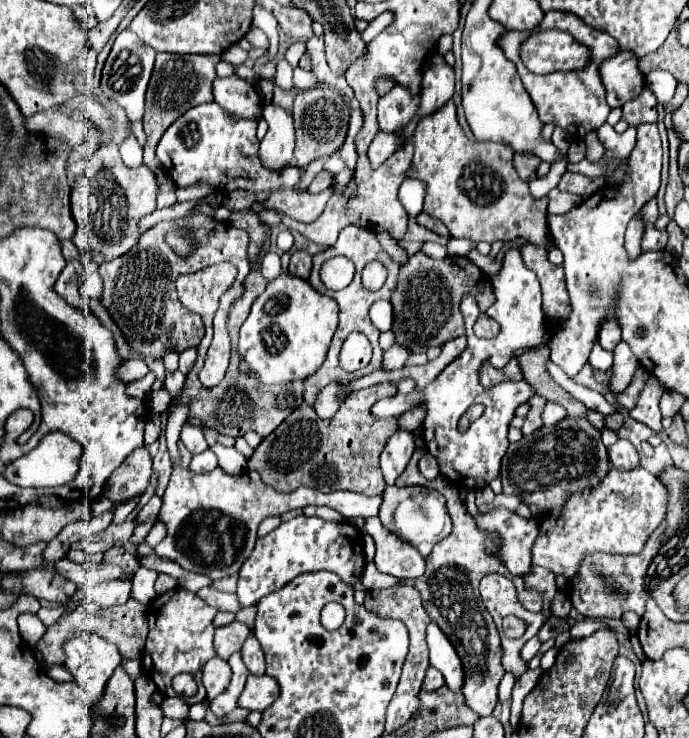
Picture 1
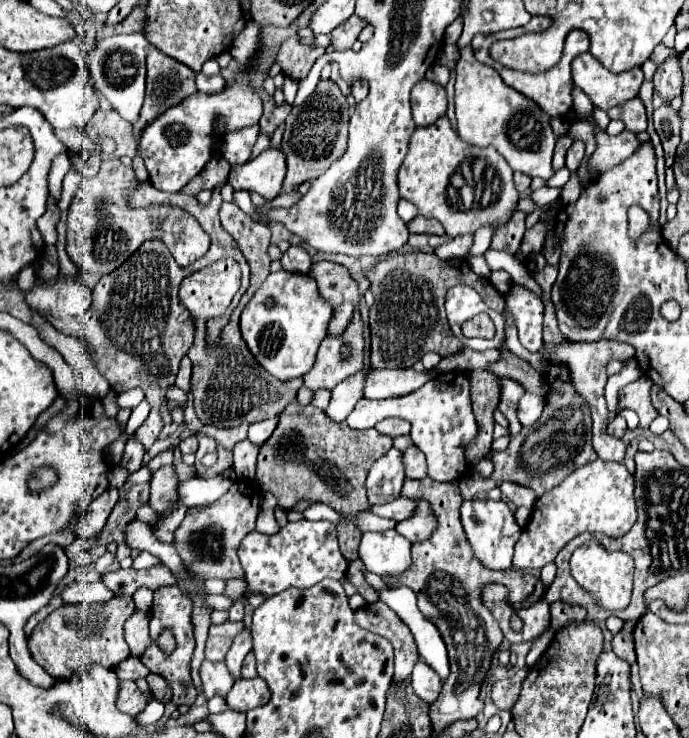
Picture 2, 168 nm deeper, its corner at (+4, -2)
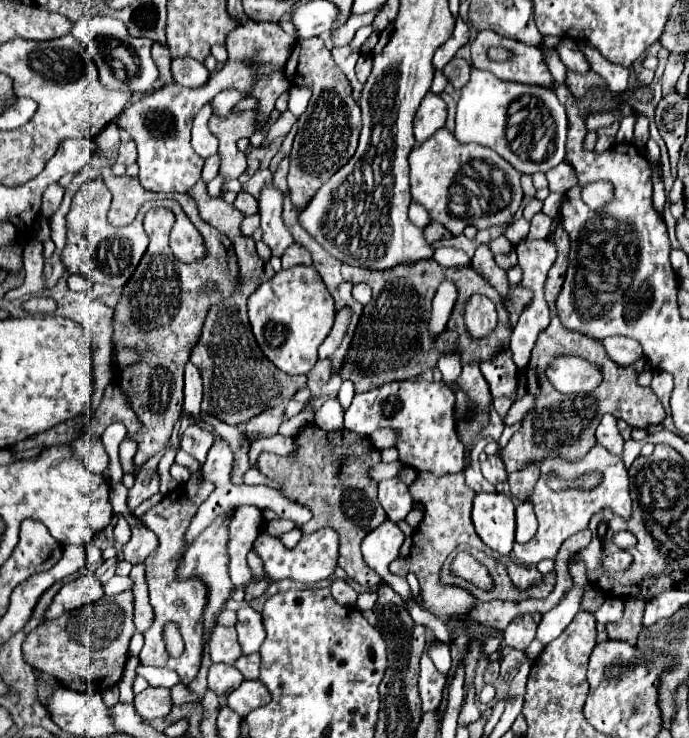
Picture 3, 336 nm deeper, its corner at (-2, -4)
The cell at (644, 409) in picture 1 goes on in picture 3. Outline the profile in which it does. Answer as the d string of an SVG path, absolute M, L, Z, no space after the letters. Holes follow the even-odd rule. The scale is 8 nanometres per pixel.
M559 221L553 223L551 235L547 239L551 239L551 243L557 247L557 259L555 259L553 267L549 269L549 275L545 281L545 301L551 311L551 323L545 331L539 333L539 339L535 343L535 349L533 349L533 355L531 355L531 361L527 367L527 389L537 397L537 407L523 419L521 429L511 437L507 447L503 447L499 451L499 457L503 459L507 473L519 471L525 465L539 463L539 461L543 461L547 457L555 457L555 455L559 455L567 461L581 459L583 455L587 455L589 447L593 447L597 443L595 429L605 413L615 415L615 418L624 420L631 427L643 427L643 429L647 429L651 425L659 425L665 419L665 409L659 403L659 399L655 397L655 393L649 387L639 387L635 383L635 371L651 369L645 359L639 359L631 367L619 367L607 357L601 341L589 339L589 337L569 331L561 325L559 317L555 313L555 299L563 285L571 243L569 243L569 235L565 233L565 229L561 227ZM555 355L579 355L579 357L587 359L589 363L597 365L603 373L601 385L595 387L595 391L575 393L575 395L565 395L565 393L555 391L555 387L551 387L551 381L547 379L547 373L545 373L547 367L551 365L551 359L555 359Z

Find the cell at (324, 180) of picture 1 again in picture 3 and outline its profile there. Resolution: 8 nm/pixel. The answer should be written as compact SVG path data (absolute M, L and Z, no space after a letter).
M256 213L251 216L247 216L241 223L241 233L245 236L251 236L253 232L259 228L260 225L260 215Z

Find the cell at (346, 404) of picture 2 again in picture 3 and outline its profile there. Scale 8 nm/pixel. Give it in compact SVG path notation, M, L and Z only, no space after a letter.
M337 397L327 399L321 405L321 409L315 413L315 425L319 423L319 427L329 429L329 431L343 429L343 415L345 415L345 409L341 407L339 399Z

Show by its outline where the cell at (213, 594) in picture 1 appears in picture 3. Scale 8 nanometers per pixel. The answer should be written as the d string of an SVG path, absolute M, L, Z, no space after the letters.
M125 515L129 527L131 527L131 539L123 545L123 555L129 563L143 563L147 559L147 555L153 551L153 547L157 547L159 539L155 539L153 531L147 531L143 527L143 523L139 523L139 517L133 515Z

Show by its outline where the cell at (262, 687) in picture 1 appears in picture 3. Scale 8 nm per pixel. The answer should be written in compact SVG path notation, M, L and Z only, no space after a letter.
M255 679L255 681L243 681L229 697L227 697L227 705L239 713L241 717L245 717L247 713L251 713L257 707L263 707L269 703L269 691L267 687Z

